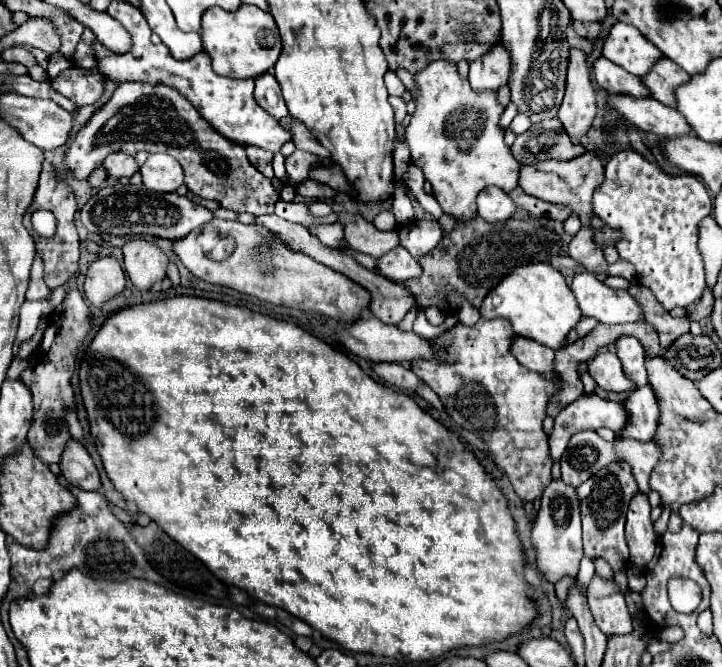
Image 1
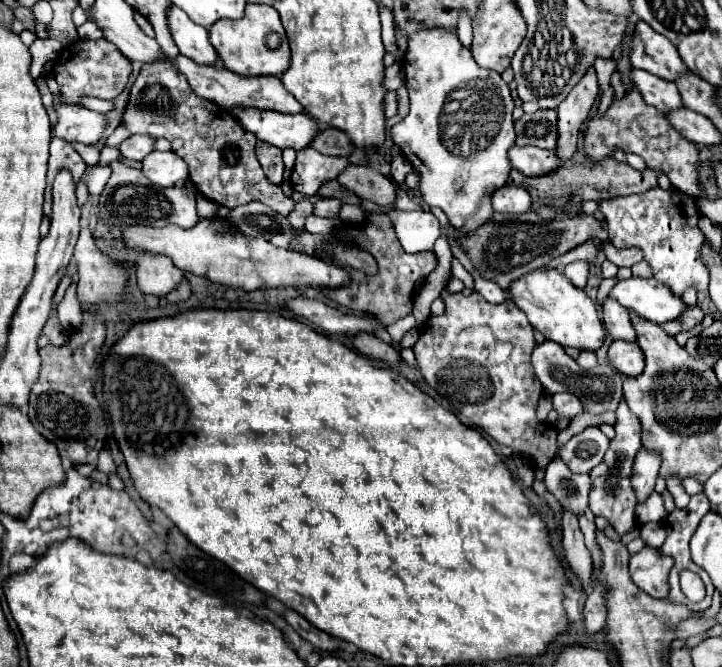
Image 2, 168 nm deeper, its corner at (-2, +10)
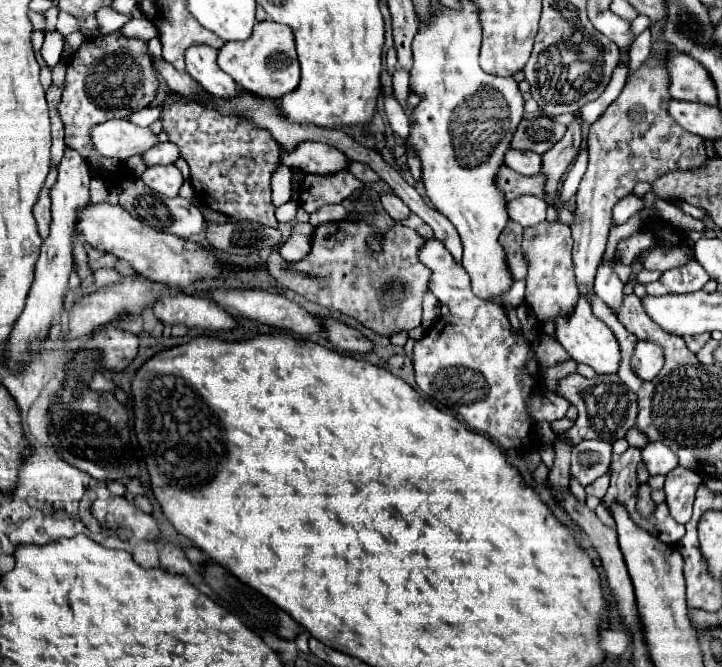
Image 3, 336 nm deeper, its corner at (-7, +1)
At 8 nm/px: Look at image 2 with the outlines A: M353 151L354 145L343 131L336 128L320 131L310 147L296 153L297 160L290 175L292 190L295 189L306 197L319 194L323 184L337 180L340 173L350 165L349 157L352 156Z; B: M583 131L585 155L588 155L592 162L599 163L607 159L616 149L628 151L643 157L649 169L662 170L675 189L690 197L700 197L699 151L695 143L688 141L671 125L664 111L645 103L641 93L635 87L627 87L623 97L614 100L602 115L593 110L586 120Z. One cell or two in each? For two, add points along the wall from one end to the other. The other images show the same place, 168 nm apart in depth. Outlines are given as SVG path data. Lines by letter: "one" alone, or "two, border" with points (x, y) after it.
A: two, border (310, 147), (325, 155), (346, 156), (348, 158)
B: one

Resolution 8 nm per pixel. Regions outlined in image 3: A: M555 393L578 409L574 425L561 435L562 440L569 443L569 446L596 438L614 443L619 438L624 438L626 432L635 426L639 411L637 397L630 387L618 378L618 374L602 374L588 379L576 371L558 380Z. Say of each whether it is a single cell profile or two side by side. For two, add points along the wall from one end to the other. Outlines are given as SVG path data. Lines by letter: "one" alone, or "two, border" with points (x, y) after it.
A: one

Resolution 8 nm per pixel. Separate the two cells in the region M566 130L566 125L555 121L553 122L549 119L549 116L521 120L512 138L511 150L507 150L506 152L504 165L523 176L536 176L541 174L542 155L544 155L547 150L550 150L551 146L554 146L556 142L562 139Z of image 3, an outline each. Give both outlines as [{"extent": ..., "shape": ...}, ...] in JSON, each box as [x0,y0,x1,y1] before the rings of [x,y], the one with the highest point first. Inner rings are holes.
[{"extent":[511,116,567,155],"shape":[[[549,116],[533,119],[521,120],[518,129],[515,130],[514,136],[511,141],[511,148],[515,150],[525,150],[535,152],[544,155],[547,150],[550,150],[551,146],[554,146],[556,142],[566,133],[567,126],[560,124],[559,122],[553,122],[549,119]]]},{"extent":[504,150,542,176],"shape":[[[507,150],[504,165],[523,176],[536,176],[542,173],[542,155],[525,150]]]}]

